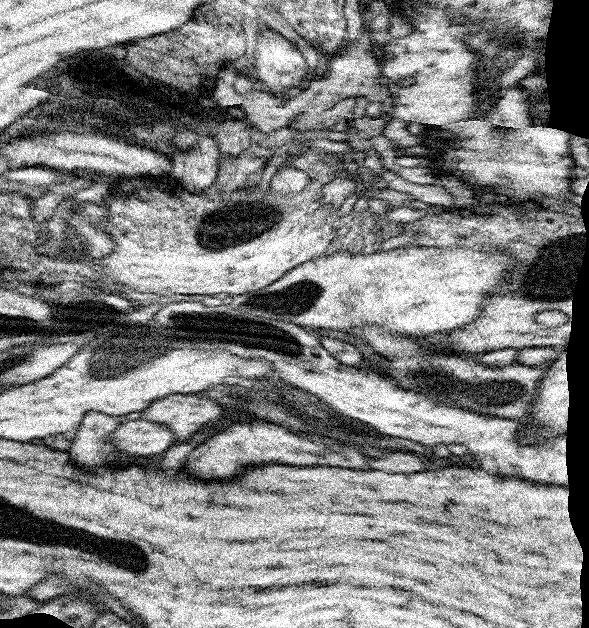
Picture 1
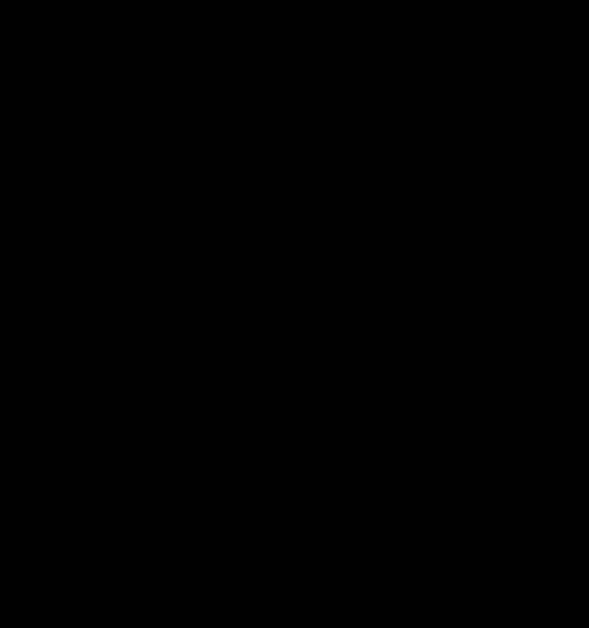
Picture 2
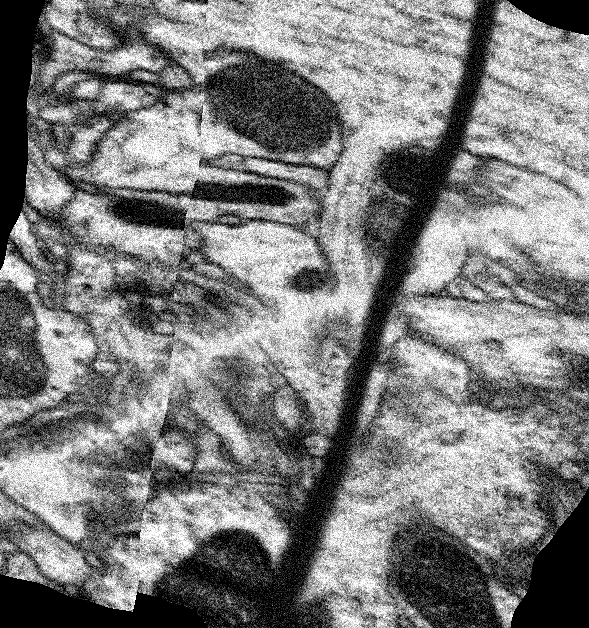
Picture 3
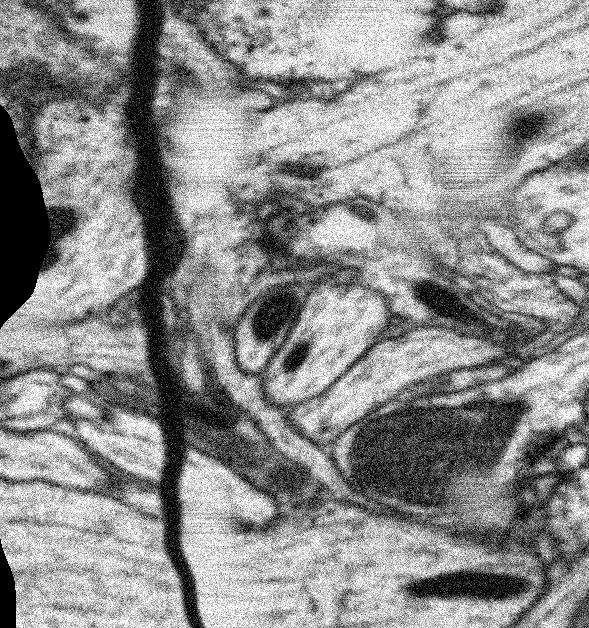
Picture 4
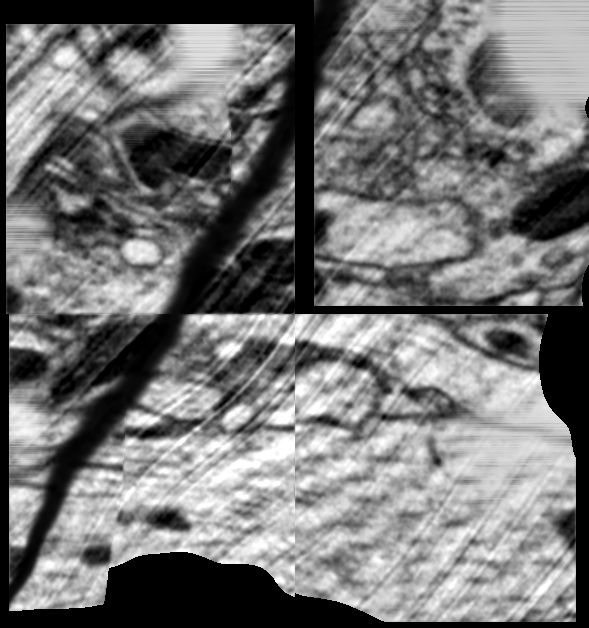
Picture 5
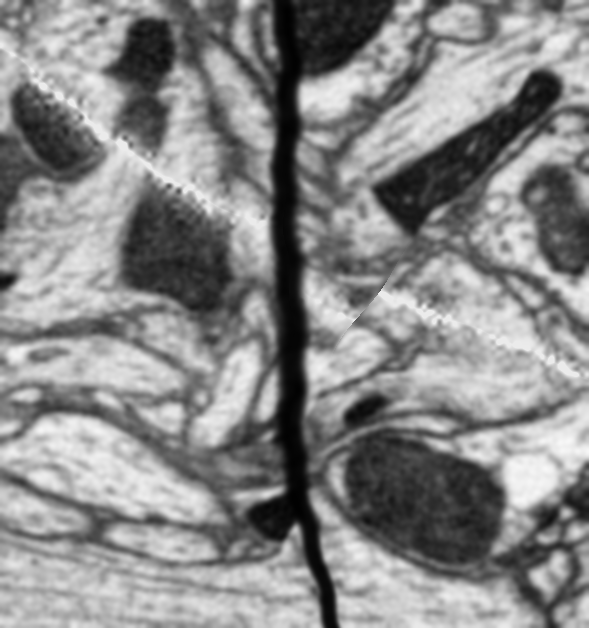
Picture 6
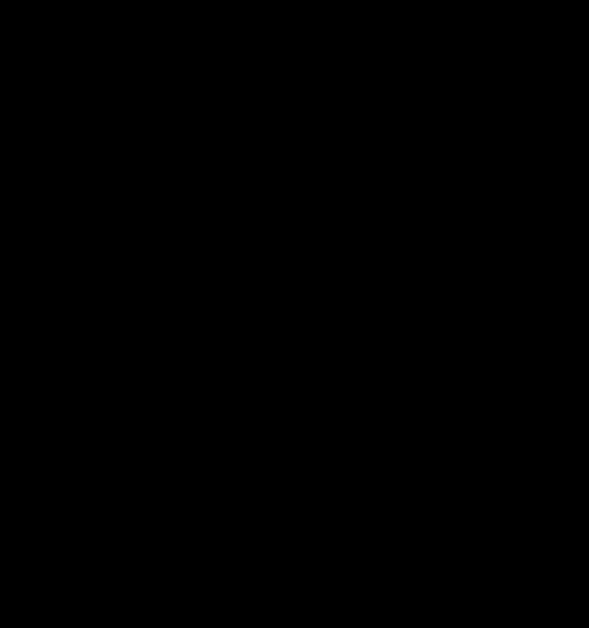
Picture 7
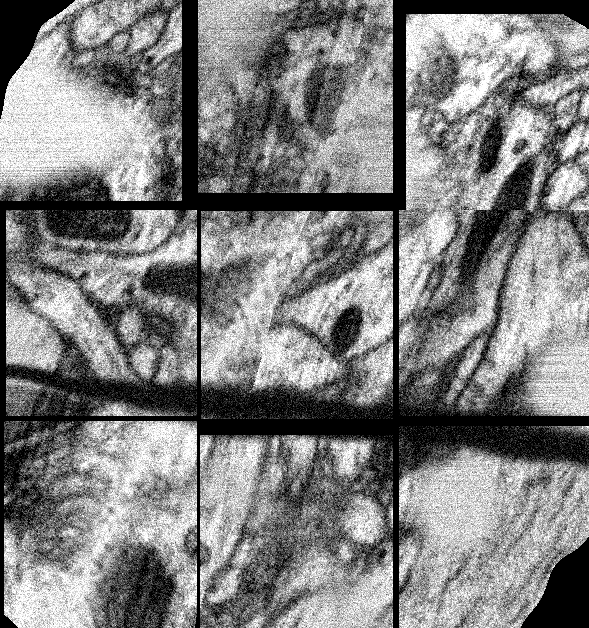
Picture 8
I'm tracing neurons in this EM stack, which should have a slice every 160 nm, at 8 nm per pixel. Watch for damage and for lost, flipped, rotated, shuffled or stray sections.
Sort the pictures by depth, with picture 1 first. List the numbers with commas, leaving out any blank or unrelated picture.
1, 5, 8, 3, 6, 4

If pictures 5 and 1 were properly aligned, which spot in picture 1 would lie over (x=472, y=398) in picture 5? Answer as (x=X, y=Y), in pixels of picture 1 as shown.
(x=496, y=460)

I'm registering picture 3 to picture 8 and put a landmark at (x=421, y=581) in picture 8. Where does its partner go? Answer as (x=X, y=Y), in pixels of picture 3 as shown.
(x=488, y=137)

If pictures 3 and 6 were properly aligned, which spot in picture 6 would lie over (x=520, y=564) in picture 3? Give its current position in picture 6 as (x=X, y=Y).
(x=12, y=189)

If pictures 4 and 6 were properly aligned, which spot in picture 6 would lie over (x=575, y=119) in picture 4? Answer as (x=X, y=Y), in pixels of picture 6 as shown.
(x=546, y=110)

